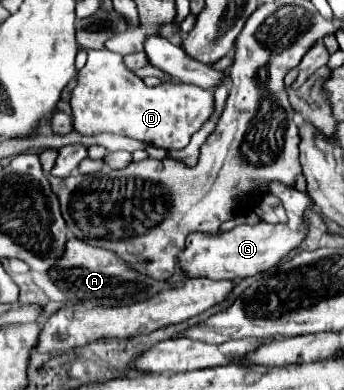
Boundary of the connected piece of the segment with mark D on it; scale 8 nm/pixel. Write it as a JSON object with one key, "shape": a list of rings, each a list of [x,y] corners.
{"shape":[[[107,49],[87,51],[89,59],[79,71],[77,85],[71,93],[75,131],[81,135],[117,133],[161,149],[187,147],[193,133],[213,115],[213,91],[189,83],[161,83],[147,87],[141,77],[125,67],[123,57]]]}

